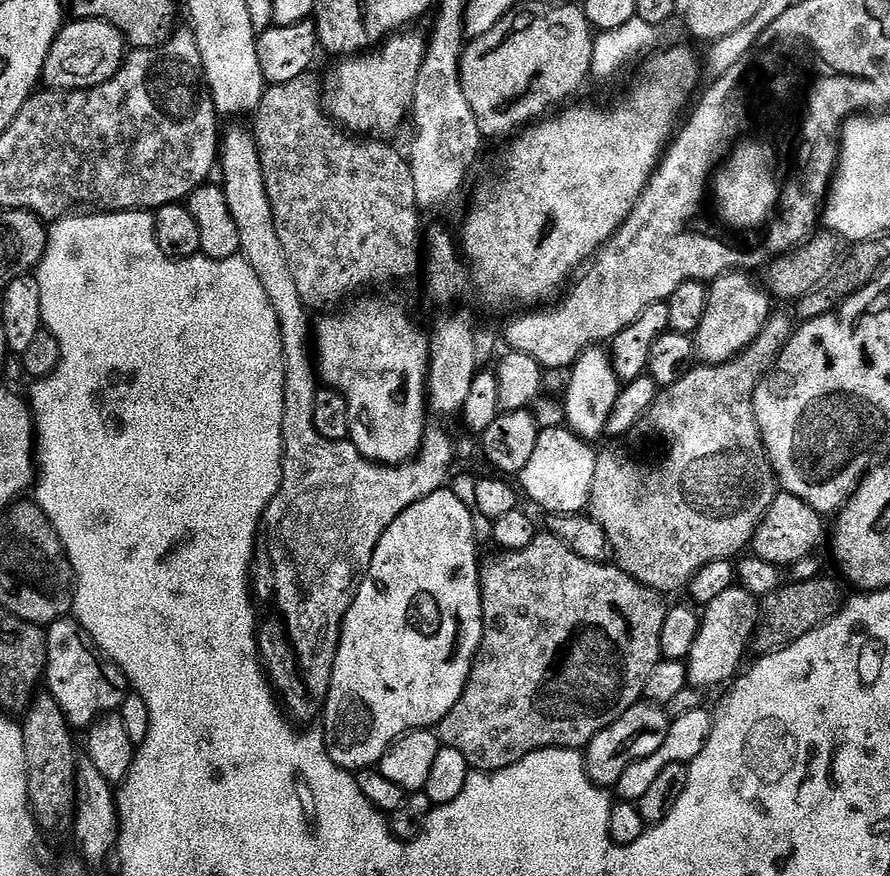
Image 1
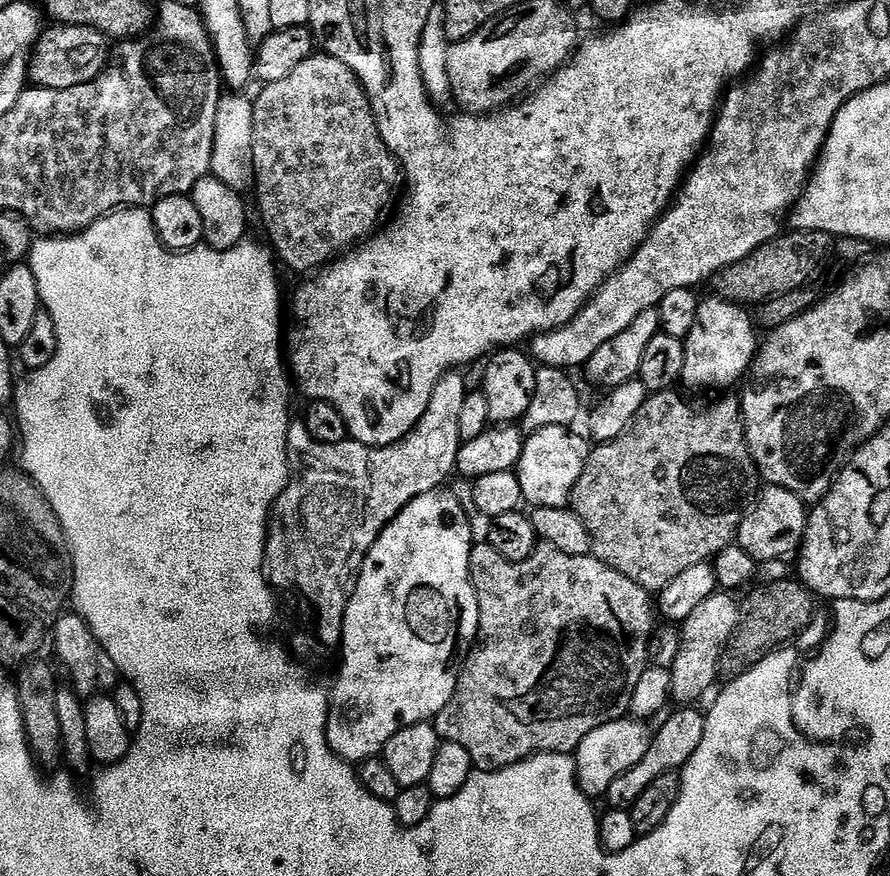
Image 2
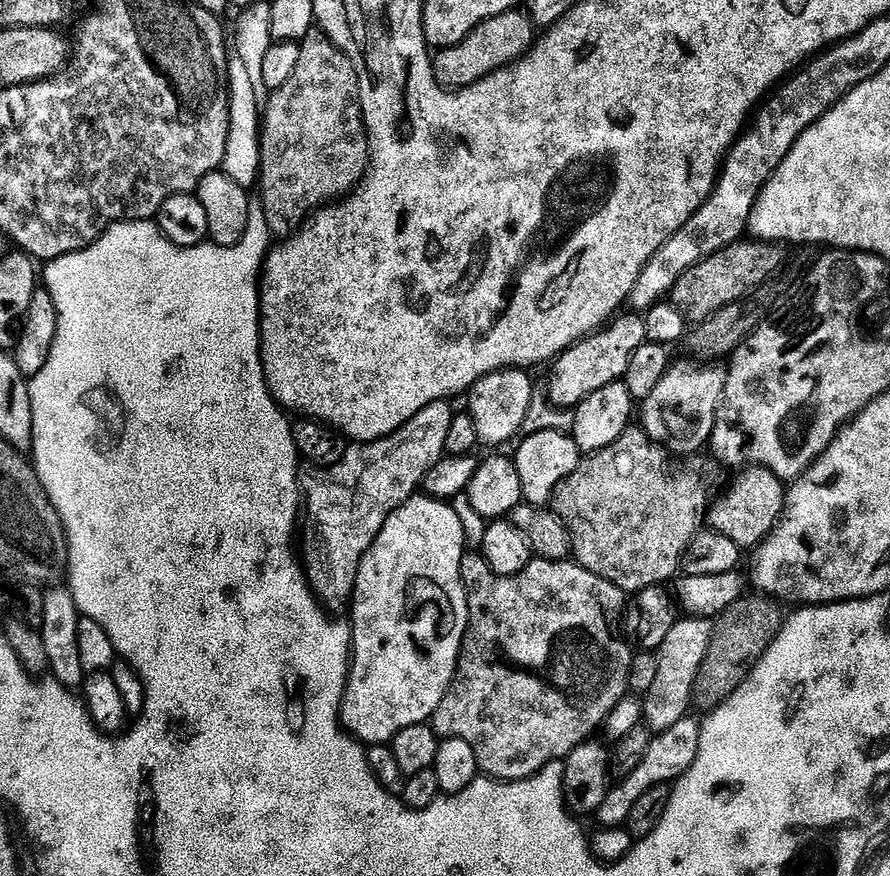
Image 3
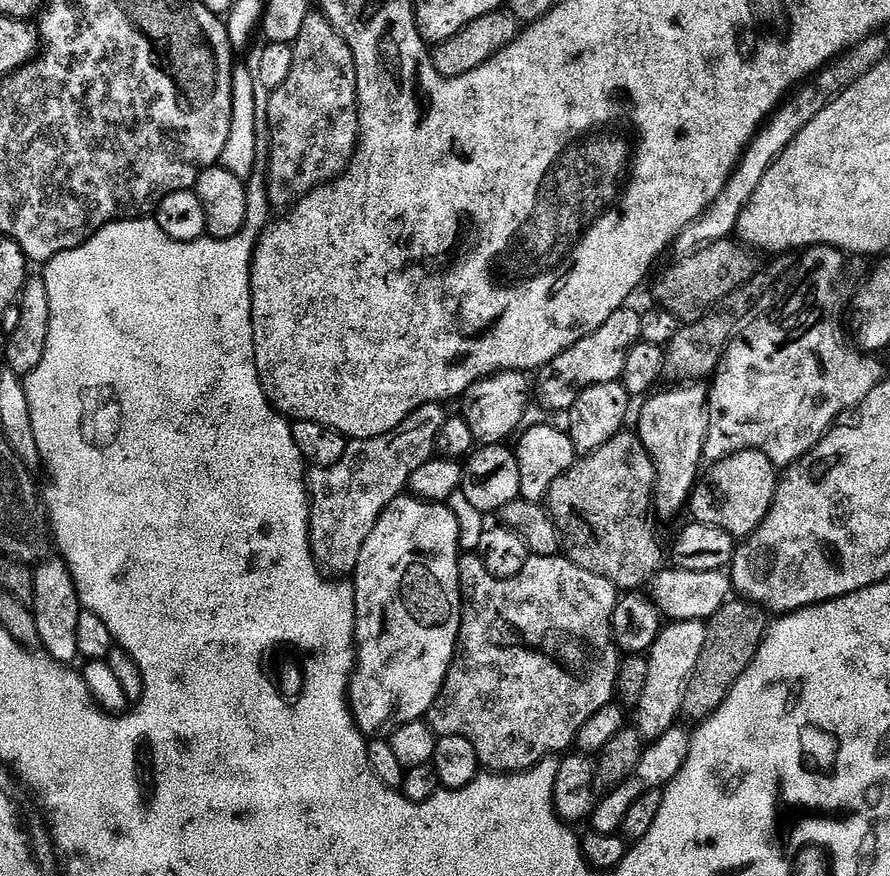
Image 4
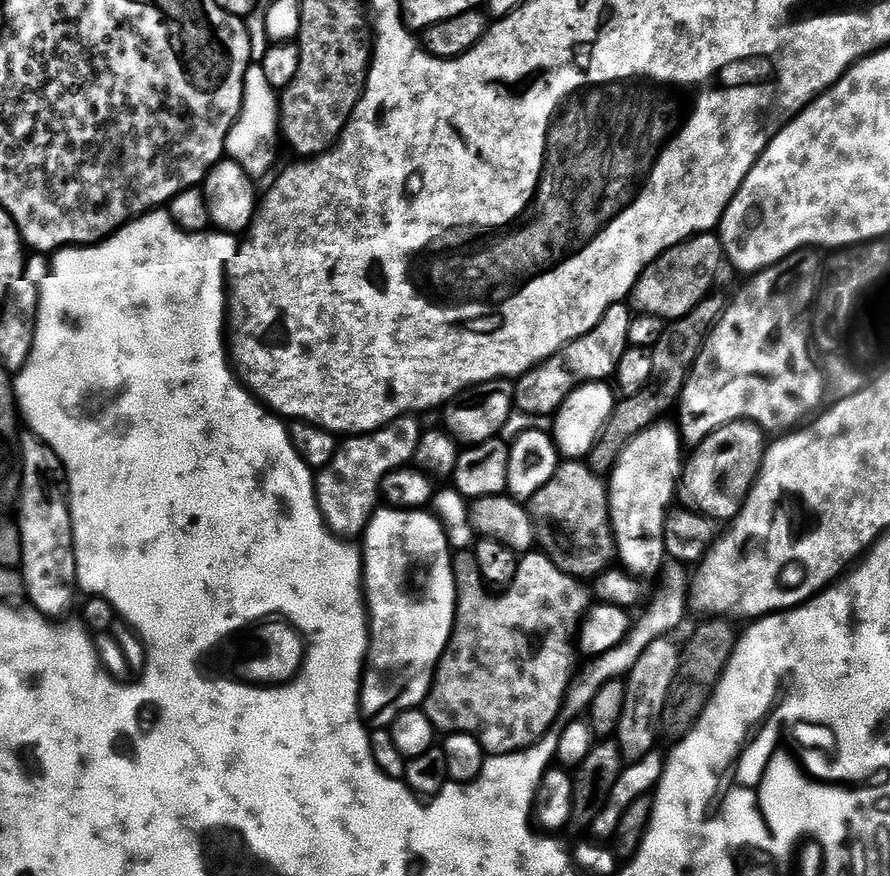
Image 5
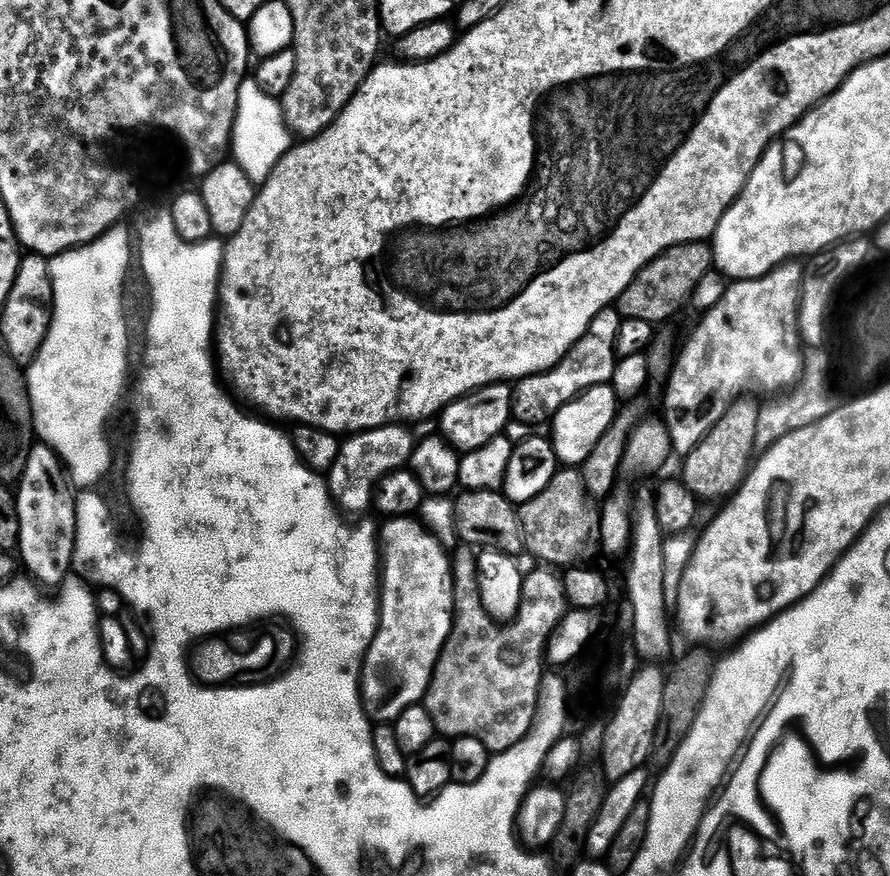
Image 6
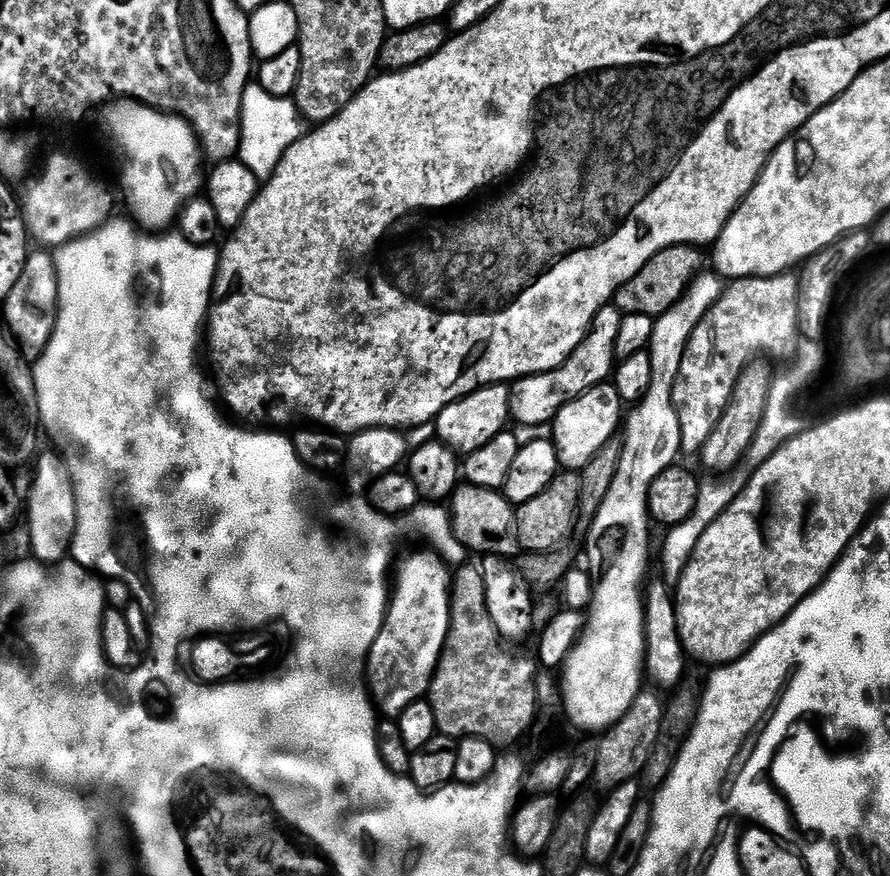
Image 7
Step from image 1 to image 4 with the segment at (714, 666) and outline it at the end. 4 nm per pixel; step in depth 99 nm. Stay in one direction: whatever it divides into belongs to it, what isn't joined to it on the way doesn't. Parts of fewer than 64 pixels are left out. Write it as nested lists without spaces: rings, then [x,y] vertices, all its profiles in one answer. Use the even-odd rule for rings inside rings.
[[[703,619],[678,620],[661,627],[646,656],[648,673],[644,676],[644,689],[640,692],[640,701],[636,704],[634,727],[641,740],[657,740],[677,723],[680,707],[688,689],[688,679],[696,673],[700,655],[706,646],[707,633],[708,625]]]

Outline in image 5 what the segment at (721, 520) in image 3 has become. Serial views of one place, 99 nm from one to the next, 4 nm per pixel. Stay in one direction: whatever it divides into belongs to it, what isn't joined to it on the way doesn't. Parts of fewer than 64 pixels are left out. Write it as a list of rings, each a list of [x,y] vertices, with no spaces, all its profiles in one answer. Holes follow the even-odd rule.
[[[741,421],[738,423],[722,426],[717,432],[711,432],[704,441],[695,445],[696,452],[687,461],[686,467],[683,469],[682,488],[688,491],[688,496],[697,504],[699,511],[705,517],[711,518],[713,521],[725,520],[731,522],[740,515],[751,490],[756,485],[756,480],[760,477],[761,467],[764,462],[764,454],[766,451],[766,436],[763,429],[757,427],[756,424],[749,421]]]

